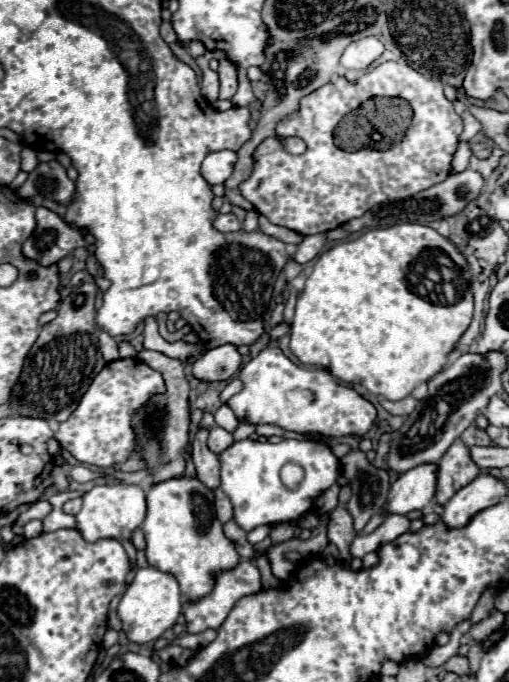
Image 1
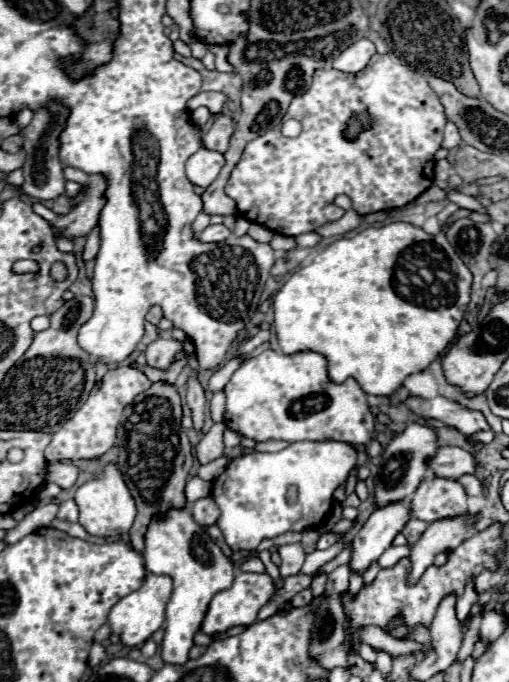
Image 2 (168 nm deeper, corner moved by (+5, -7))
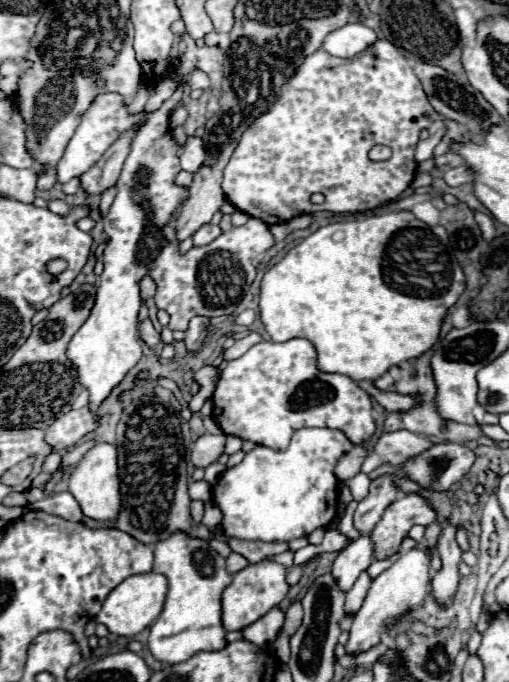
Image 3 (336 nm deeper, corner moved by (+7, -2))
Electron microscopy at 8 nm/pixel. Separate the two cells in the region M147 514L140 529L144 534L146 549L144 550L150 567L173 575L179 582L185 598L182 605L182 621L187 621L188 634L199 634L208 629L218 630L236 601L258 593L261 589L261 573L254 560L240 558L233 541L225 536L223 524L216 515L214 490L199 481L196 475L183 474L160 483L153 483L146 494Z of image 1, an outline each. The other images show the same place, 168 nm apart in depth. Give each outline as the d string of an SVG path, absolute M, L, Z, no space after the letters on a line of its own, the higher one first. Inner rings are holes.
M183 474L153 483L146 494L146 504L147 514L140 529L146 542L147 562L150 567L173 575L186 600L208 595L215 576L239 563L240 555L217 518L214 490L201 483L196 475Z
M240 558L239 563L232 569L219 572L214 578L214 586L208 595L200 597L200 599L184 600L182 605L182 621L187 621L187 628L184 629L188 634L199 634L208 629L218 630L221 627L227 615L236 604L236 601L245 597L258 593L261 589L261 573L259 573L254 560Z

